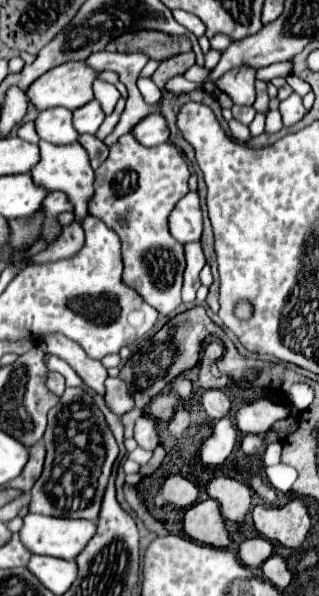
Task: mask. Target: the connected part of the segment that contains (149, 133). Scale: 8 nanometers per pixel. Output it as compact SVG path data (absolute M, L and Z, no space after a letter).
M161 113L145 117L139 125L135 125L133 135L145 145L145 147L155 147L161 143L169 141L169 127L167 121Z

